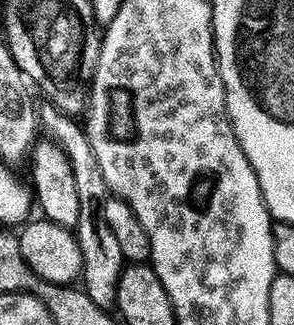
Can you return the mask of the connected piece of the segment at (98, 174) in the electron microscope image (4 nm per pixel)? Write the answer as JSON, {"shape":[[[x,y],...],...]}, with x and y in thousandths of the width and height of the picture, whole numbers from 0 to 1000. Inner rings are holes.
{"shape":[[[150,314],[126,335],[129,382],[153,422],[197,440],[224,468],[238,492],[241,526],[252,529],[252,566],[262,569],[265,594],[265,689],[252,698],[252,717],[265,738],[265,763],[279,775],[279,886],[320,935],[357,948],[395,938],[395,877],[408,871],[408,840],[425,825],[415,760],[405,757],[388,714],[374,714],[357,668],[344,658],[344,640],[367,582],[347,545],[347,523],[320,483],[316,458],[306,452],[299,422],[289,418],[276,378],[235,351],[214,351],[194,332]]]}

